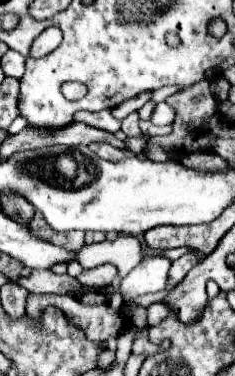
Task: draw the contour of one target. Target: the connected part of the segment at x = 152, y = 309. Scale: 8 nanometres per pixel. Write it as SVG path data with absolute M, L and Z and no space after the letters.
M165 300L153 302L153 304L147 308L147 316L149 316L149 326L157 326L159 322L163 322L163 320L169 316L167 302L165 302Z

